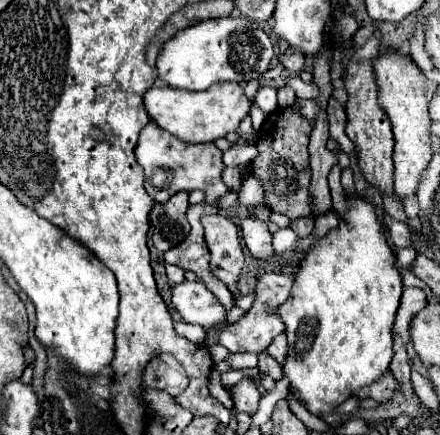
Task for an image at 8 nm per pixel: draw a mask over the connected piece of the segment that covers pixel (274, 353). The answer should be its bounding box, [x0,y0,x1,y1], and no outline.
[266,334,288,364]

